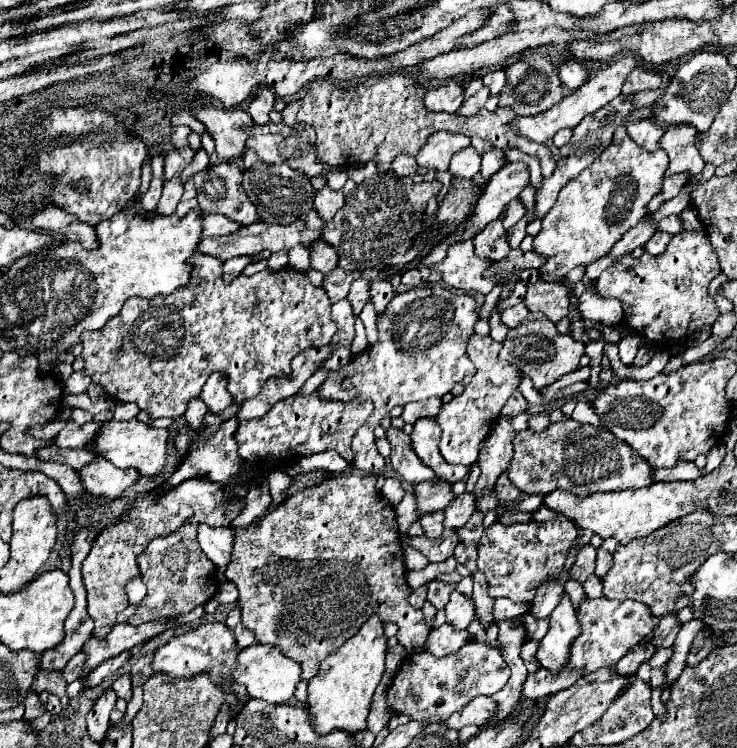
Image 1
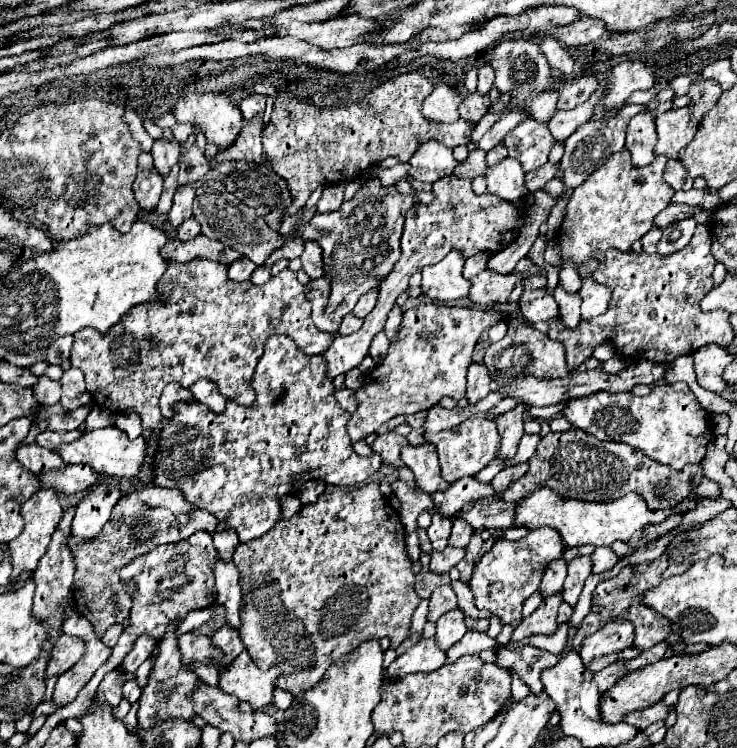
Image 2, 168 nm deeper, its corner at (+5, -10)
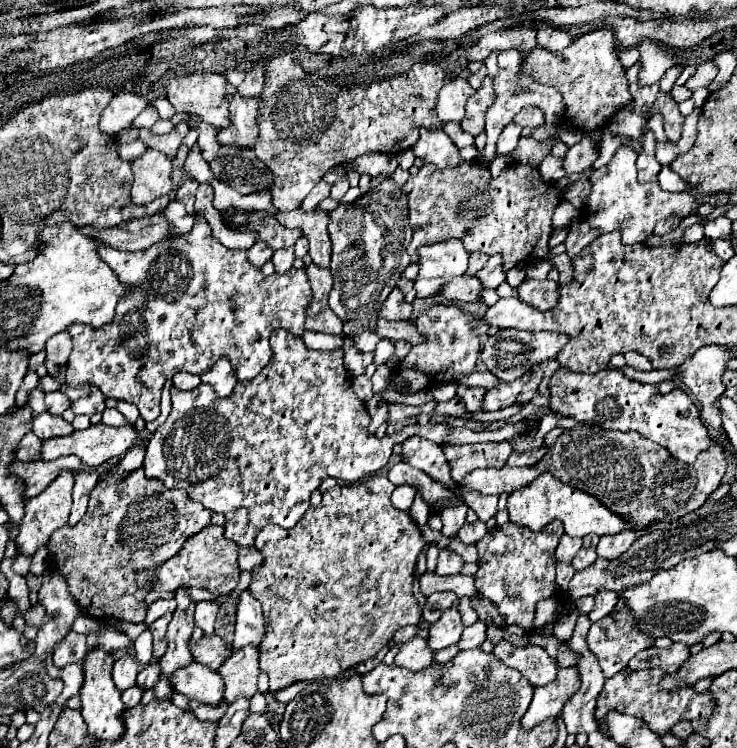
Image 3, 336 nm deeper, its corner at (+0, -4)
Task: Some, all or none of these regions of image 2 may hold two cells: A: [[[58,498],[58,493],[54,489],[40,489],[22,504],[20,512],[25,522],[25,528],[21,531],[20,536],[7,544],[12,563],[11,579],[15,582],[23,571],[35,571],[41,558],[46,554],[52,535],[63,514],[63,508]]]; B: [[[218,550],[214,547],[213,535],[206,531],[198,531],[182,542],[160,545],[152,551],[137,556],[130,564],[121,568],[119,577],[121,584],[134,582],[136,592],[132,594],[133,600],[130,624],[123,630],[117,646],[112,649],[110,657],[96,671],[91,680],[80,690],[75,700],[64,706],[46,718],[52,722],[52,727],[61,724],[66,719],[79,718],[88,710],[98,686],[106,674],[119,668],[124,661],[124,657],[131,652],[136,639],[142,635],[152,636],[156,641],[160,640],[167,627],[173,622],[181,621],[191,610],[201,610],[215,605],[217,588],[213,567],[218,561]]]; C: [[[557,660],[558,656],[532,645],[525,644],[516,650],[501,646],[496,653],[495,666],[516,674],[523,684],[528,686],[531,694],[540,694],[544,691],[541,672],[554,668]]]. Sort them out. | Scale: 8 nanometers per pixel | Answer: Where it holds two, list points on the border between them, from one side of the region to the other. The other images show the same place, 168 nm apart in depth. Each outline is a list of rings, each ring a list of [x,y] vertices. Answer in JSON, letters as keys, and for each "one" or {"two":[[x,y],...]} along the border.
{"A":"one","B":"one","C":"one"}

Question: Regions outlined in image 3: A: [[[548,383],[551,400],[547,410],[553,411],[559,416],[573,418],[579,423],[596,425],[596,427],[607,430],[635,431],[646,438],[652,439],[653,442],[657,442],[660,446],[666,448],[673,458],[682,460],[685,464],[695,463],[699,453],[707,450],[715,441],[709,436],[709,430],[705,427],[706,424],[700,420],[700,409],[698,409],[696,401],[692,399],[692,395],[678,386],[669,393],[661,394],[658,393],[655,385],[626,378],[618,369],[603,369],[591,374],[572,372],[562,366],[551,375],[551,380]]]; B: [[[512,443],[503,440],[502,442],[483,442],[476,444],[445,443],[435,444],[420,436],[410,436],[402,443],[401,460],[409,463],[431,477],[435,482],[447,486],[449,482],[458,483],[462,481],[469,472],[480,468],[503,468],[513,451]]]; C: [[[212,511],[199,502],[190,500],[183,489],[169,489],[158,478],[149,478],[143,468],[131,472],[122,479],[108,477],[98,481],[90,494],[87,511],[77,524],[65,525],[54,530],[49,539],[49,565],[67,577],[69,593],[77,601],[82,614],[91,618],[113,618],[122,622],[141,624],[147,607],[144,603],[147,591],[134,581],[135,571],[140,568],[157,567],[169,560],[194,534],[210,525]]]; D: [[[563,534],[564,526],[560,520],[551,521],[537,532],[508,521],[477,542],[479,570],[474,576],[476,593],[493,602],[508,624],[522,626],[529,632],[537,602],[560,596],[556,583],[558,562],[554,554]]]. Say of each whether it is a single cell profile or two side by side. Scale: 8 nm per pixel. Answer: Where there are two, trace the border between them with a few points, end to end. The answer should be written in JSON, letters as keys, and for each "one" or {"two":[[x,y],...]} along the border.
{"A":"one","B":{"two":[[442,445],[442,451],[450,466],[452,480]]},"C":"one","D":"one"}

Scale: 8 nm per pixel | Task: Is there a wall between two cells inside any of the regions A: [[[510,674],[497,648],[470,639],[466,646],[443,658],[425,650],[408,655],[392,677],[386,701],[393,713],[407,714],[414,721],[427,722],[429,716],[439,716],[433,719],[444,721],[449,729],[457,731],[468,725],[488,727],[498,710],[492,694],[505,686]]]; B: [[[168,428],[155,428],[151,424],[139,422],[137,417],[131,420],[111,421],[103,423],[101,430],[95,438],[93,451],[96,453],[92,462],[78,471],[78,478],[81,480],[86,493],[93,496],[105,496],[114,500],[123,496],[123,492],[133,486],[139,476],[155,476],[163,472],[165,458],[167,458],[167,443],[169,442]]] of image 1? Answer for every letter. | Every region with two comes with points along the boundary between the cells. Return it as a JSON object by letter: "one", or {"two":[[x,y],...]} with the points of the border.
{"A":{"two":[[491,696],[486,694],[477,695],[443,720]]},"B":{"two":[[96,455],[106,457],[121,468],[133,467],[141,475]]}}

